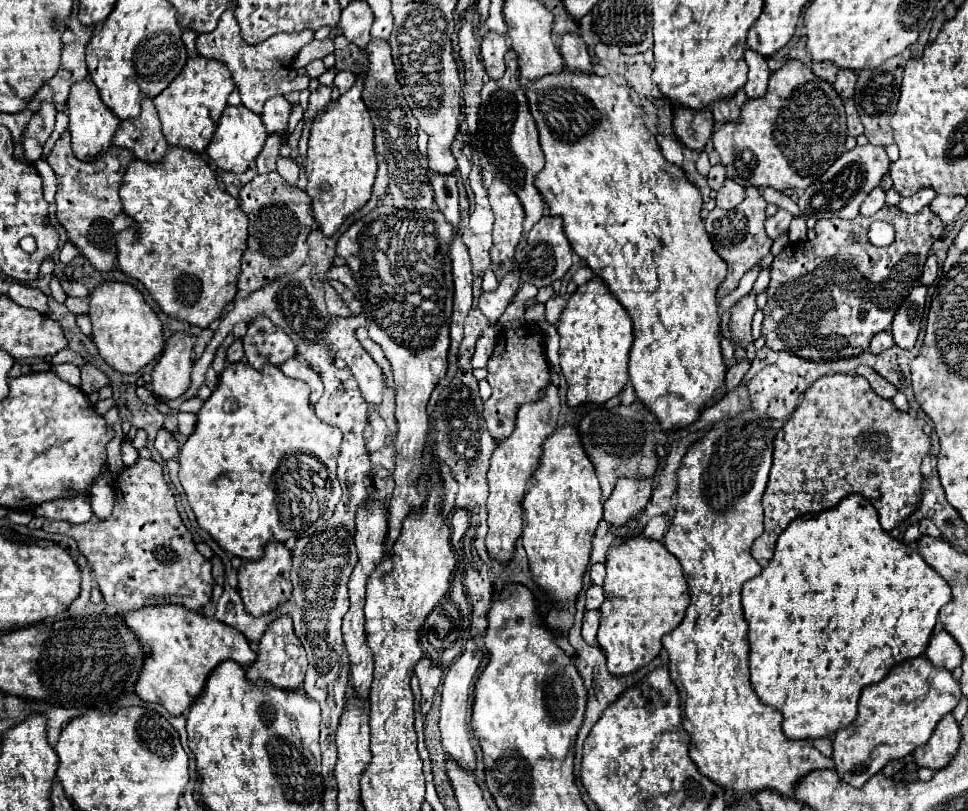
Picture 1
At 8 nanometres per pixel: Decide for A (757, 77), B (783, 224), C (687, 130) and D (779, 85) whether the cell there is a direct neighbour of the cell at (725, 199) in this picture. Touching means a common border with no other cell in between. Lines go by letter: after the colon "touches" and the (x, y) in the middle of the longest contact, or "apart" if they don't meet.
A: apart
B: apart
C: apart
D: touches (736, 181)

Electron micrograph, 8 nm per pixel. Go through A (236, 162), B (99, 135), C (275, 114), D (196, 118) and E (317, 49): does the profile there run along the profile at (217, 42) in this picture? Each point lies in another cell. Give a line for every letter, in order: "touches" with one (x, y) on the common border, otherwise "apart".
A: touches (250, 109)
B: apart
C: touches (267, 99)
D: touches (222, 62)
E: touches (300, 51)

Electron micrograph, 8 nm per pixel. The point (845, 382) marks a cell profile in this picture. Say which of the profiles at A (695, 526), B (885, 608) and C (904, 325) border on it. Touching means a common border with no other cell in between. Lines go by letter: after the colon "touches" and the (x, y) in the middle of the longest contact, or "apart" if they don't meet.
A: touches (761, 502)
B: touches (828, 509)
C: apart

